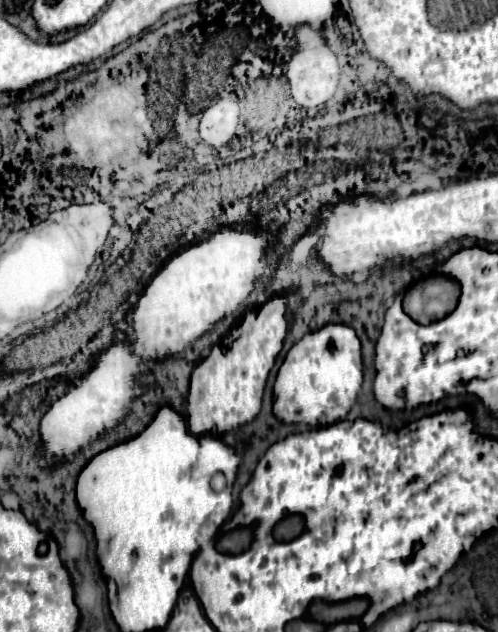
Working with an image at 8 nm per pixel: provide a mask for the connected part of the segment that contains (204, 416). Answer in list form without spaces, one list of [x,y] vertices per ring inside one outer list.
[[[286,293],[272,295],[262,307],[248,309],[228,335],[210,349],[210,355],[196,365],[188,391],[188,427],[192,433],[224,435],[260,413],[268,373],[288,335],[288,309]]]

